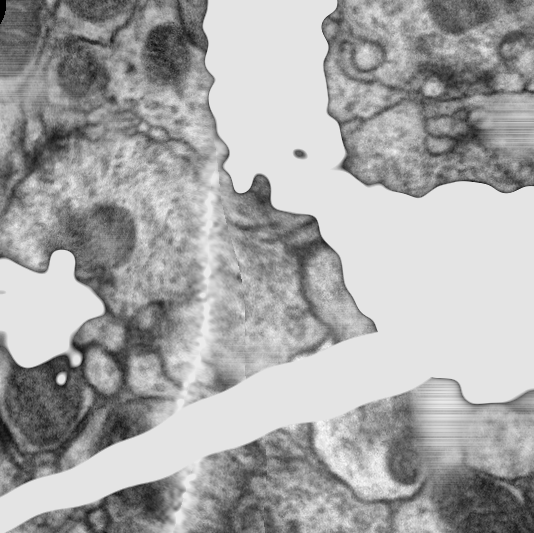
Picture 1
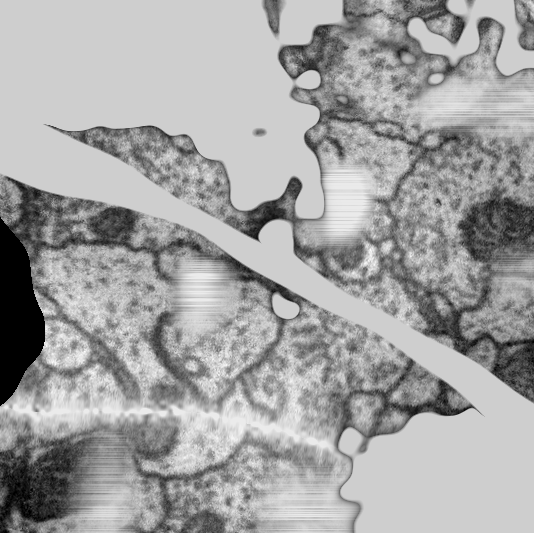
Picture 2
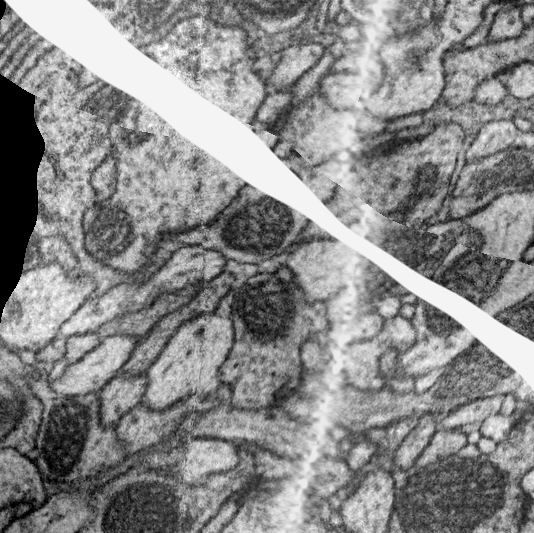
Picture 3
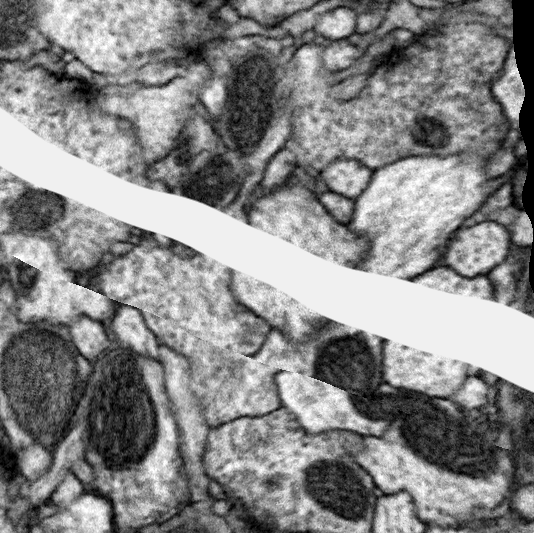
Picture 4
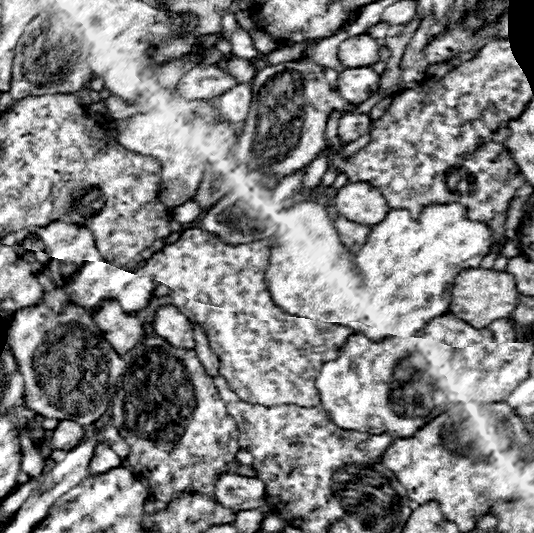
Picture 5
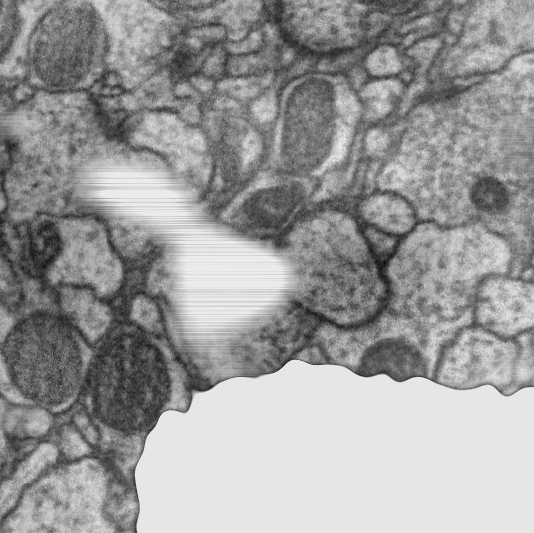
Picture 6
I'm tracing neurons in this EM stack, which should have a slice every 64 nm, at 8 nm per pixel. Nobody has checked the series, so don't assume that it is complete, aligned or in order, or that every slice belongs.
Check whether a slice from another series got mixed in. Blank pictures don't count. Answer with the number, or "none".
3

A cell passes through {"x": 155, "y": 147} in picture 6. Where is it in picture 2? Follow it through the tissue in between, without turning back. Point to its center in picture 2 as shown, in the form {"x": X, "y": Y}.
{"x": 373, "y": 163}

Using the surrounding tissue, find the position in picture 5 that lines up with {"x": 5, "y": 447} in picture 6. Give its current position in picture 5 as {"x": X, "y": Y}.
{"x": 33, "y": 458}

